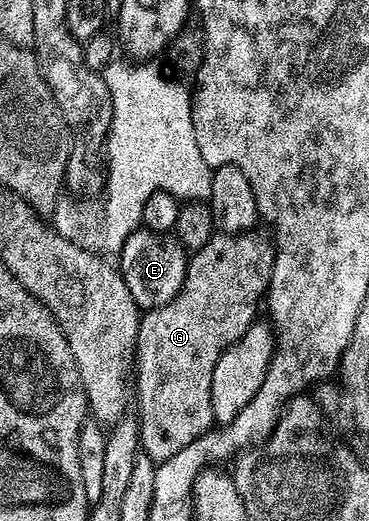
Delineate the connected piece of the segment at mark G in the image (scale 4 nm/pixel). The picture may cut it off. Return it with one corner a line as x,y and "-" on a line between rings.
253,230
251,232
217,231
210,238
210,242
206,242
206,246
202,246
202,250
191,253
188,269
184,275
184,281
176,297
170,302
166,302
166,306
147,309
140,317
134,347
134,412
140,421
140,446
143,455
149,456
151,460
159,462
166,458
174,458
174,454
178,454
178,450
184,449
185,446
190,446
190,442
194,442
194,438
206,434
208,429
213,427
214,410
212,409
212,399
210,398
210,386
214,378
214,366
218,366
218,358
222,358
224,351
234,342
238,342
238,338
242,338
242,334
246,334
248,327
257,319
256,307
258,307
259,304
261,307
262,301
265,299
268,291
268,284
272,281
274,258
276,257
276,241
267,231
264,231
265,233
260,231
261,230

